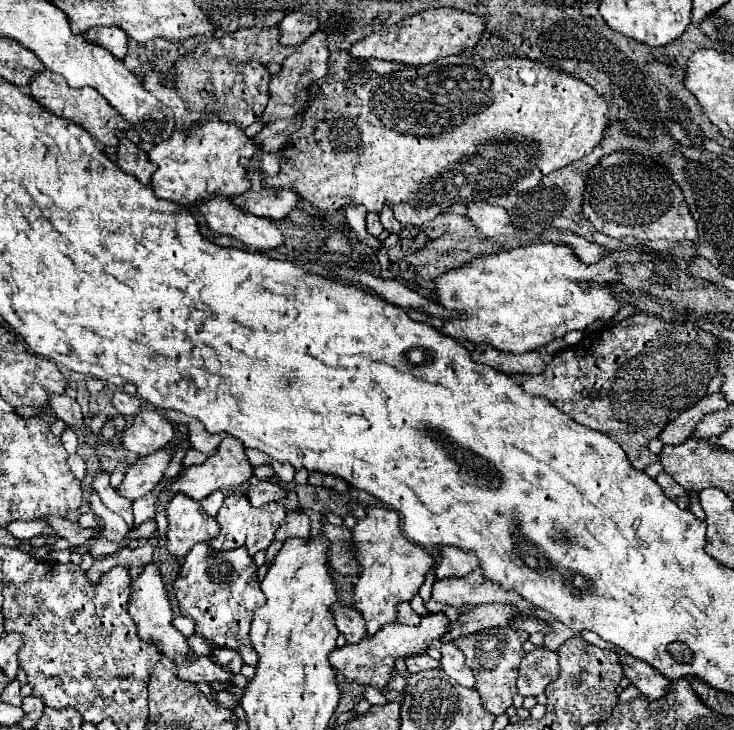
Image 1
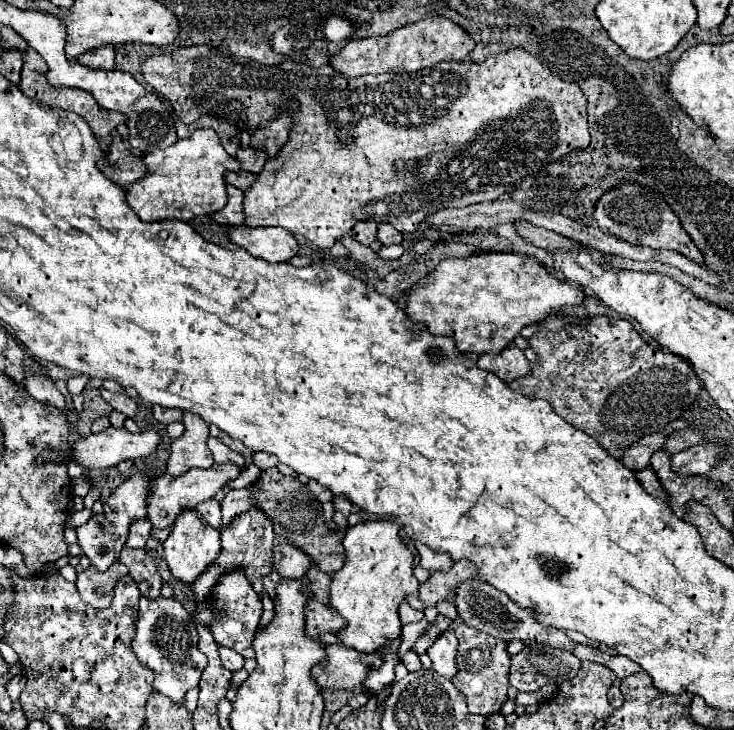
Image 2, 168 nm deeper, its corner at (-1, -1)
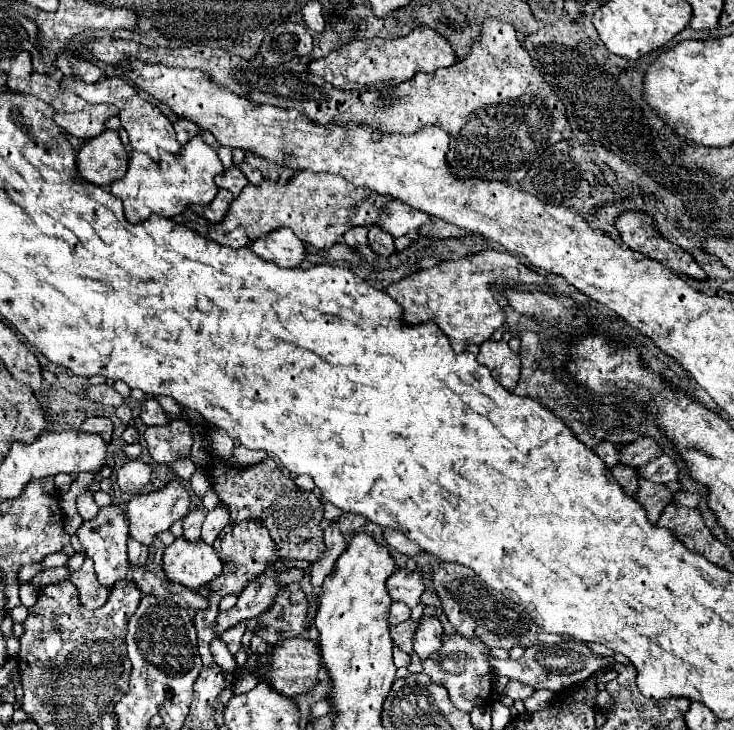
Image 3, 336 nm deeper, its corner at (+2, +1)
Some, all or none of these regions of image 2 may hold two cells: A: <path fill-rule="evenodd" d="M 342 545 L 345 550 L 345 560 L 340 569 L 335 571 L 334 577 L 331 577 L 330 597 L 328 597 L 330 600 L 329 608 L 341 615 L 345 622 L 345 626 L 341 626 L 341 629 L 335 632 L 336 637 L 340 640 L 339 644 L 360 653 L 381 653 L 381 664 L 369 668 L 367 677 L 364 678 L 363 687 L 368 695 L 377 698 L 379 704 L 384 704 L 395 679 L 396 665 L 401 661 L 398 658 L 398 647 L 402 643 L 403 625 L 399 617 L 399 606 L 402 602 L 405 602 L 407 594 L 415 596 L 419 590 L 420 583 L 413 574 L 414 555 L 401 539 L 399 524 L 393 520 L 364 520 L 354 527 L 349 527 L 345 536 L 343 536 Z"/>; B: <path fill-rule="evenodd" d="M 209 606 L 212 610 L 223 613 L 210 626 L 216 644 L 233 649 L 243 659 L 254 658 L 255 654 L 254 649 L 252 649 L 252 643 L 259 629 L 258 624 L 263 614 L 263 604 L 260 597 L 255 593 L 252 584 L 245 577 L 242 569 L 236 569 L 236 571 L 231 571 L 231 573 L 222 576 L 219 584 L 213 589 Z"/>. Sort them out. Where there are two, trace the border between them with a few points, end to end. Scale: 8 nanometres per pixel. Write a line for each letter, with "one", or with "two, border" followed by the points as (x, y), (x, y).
A: one
B: one

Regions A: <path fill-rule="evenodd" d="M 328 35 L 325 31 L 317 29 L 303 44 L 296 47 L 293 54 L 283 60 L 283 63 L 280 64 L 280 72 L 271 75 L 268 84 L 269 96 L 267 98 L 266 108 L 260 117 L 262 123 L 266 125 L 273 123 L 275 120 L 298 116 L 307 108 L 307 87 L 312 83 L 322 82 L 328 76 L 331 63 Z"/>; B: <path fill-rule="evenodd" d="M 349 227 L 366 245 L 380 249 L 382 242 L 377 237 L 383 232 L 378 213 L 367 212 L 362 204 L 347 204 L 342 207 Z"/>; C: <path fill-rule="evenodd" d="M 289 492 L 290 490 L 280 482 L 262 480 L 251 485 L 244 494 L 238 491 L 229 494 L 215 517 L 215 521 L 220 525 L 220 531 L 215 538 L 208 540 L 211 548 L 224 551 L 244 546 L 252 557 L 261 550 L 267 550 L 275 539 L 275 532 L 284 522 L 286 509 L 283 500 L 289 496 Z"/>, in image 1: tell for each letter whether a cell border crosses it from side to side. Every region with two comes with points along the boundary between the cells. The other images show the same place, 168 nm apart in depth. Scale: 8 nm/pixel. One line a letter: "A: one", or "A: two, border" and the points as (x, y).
A: one
B: two, border (368, 212), (365, 217), (365, 227), (376, 237)
C: two, border (246, 493), (250, 502), (255, 506), (260, 506), (273, 500), (282, 501)

